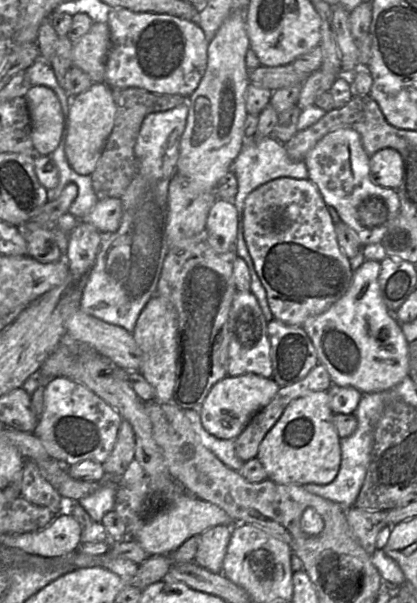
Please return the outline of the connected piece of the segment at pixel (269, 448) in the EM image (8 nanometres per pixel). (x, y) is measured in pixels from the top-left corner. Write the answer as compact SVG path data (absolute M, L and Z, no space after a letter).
M327 391L314 392L293 400L260 443L257 458L268 479L278 484L328 484L341 464L340 436Z

